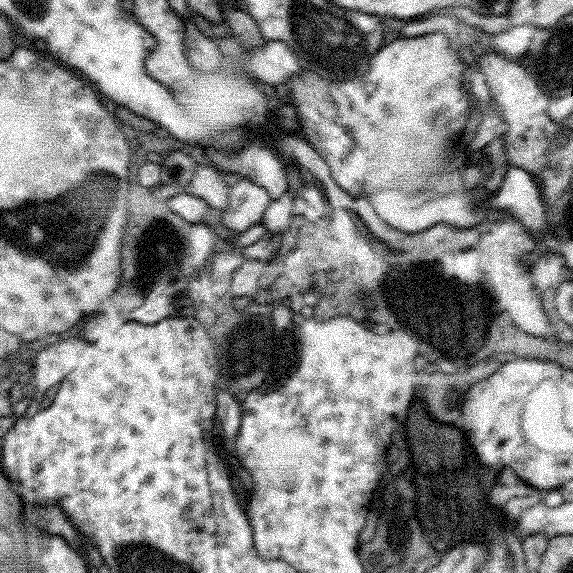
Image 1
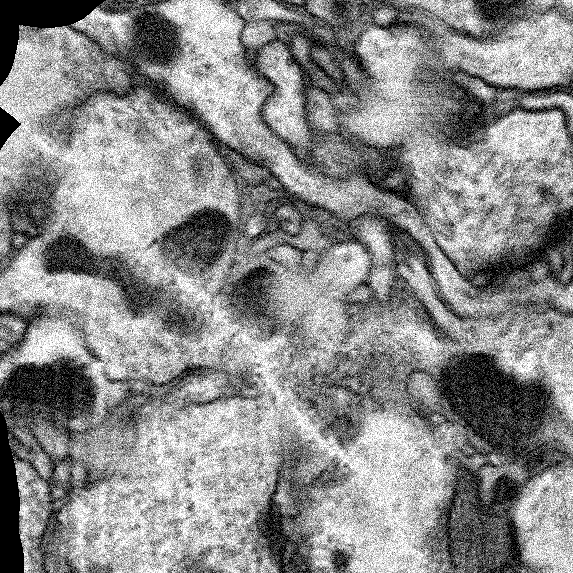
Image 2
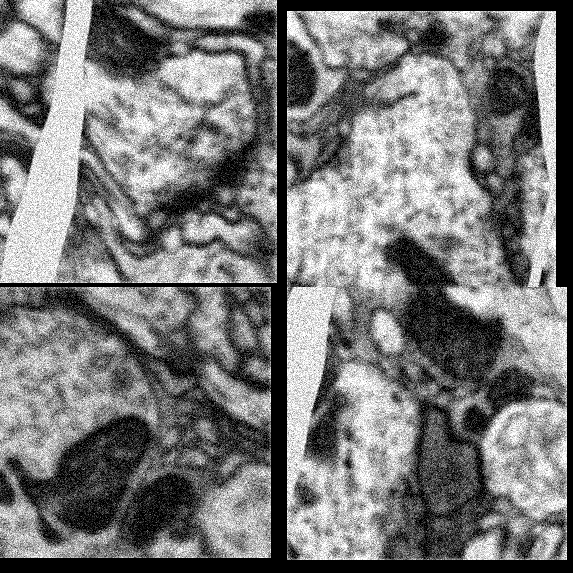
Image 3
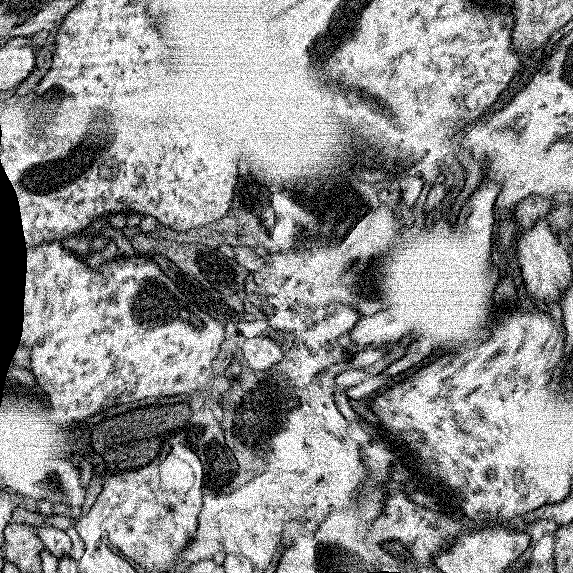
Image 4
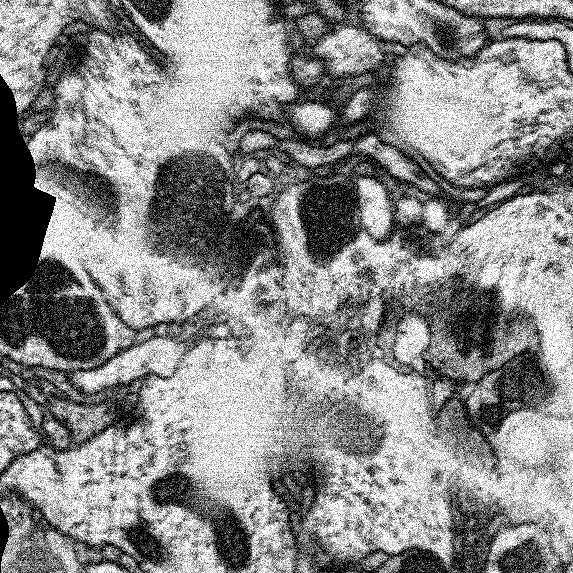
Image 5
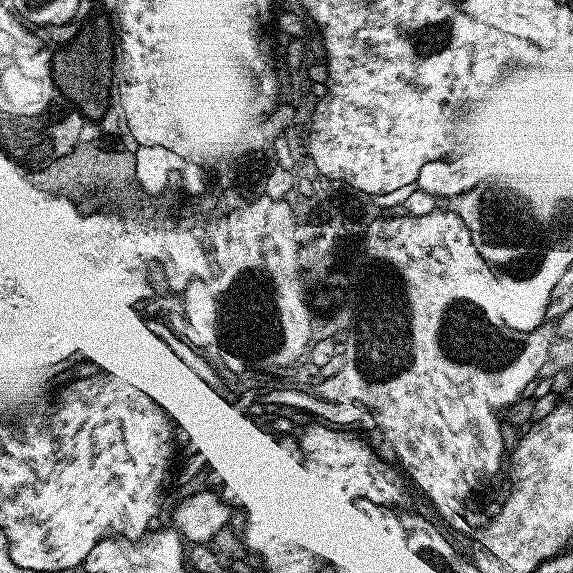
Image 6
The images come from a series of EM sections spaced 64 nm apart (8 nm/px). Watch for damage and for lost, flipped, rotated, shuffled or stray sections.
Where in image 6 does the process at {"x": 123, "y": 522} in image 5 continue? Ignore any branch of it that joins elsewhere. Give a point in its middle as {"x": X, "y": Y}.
{"x": 415, "y": 41}

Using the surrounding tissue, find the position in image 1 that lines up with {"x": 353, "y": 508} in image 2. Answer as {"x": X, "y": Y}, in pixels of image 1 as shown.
{"x": 293, "y": 418}

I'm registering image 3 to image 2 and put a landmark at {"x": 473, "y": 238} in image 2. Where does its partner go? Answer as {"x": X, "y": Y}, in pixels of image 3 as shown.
{"x": 149, "y": 176}

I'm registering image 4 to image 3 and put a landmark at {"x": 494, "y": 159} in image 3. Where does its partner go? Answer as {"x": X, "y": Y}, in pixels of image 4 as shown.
{"x": 150, "y": 238}

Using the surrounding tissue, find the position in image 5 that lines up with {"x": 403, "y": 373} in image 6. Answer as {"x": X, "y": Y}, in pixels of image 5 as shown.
{"x": 165, "y": 164}

